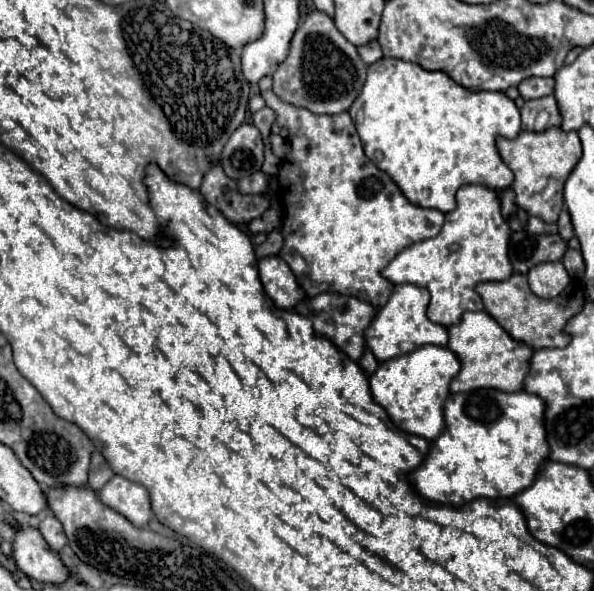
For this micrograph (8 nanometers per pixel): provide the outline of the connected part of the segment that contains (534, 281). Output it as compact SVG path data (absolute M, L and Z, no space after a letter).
M560 261L534 265L534 269L530 269L528 273L530 289L542 299L556 297L568 285L568 281L570 281L570 275L566 273L566 267Z

